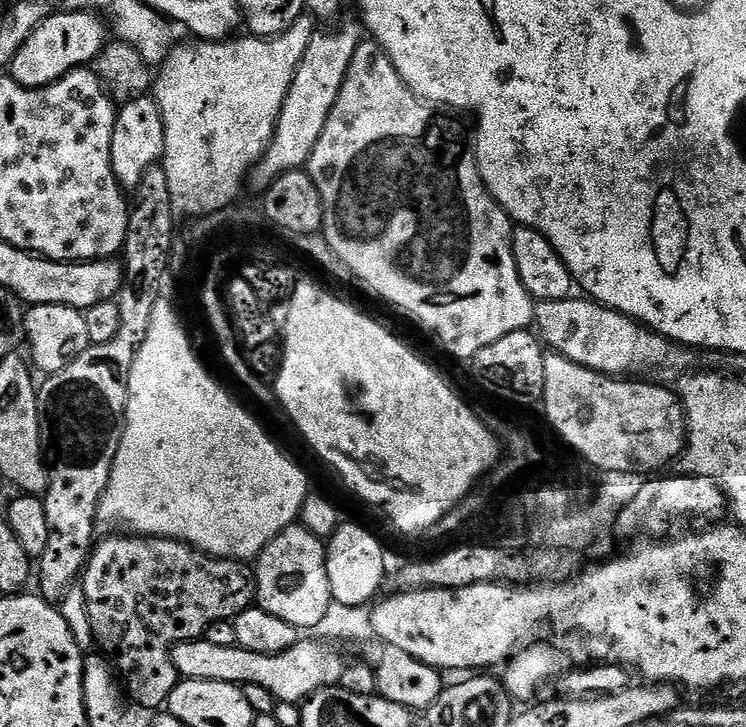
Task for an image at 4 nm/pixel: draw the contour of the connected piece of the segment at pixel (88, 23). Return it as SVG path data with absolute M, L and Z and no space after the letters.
M75 10L53 11L22 42L22 50L14 54L10 65L10 78L24 88L45 88L58 82L75 68L91 65L106 43L106 24L97 13Z

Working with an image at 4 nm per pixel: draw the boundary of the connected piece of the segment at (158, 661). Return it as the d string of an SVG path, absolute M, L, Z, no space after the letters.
M116 535L120 536L108 536L93 547L82 571L82 591L88 607L92 639L98 648L100 644L99 651L112 661L122 677L131 703L133 700L144 708L163 709L178 682L172 649L185 640L201 639L214 622L233 621L242 610L253 607L256 600L254 572L247 563L209 556L181 540L165 536Z

